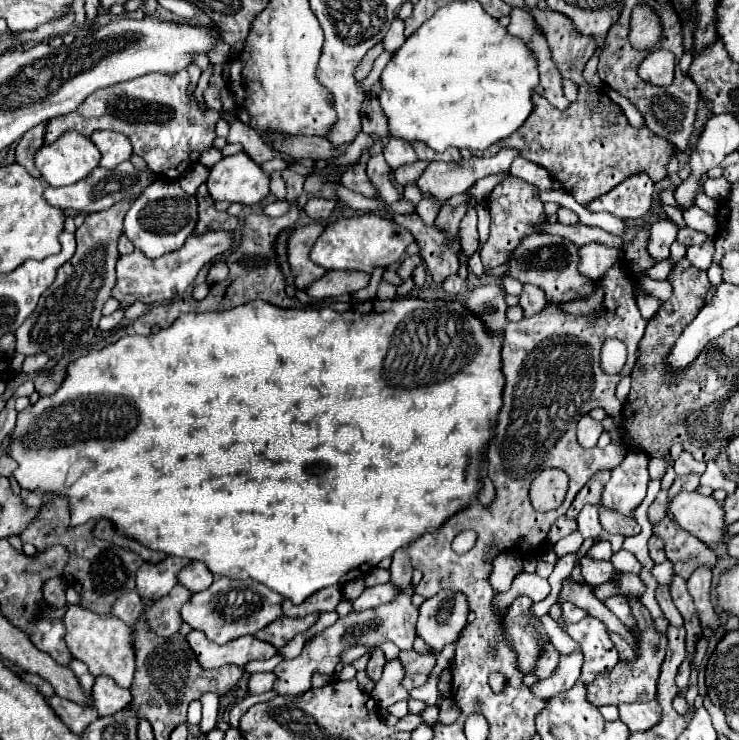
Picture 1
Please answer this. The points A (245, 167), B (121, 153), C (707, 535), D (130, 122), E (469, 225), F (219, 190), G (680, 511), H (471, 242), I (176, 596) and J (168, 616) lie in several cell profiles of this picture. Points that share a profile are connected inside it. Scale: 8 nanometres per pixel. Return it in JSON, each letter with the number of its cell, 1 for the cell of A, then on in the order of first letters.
{"A":1,"B":2,"C":3,"D":4,"E":5,"F":1,"G":3,"H":5,"I":6,"J":6}

